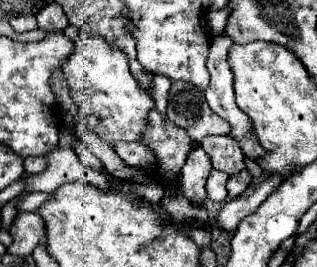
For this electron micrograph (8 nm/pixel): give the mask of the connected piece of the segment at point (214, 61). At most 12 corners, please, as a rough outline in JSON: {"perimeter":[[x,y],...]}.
{"perimeter":[[216,36],[208,54],[210,108],[232,126],[232,138],[256,160],[250,118],[236,106],[232,70],[230,36]]}

